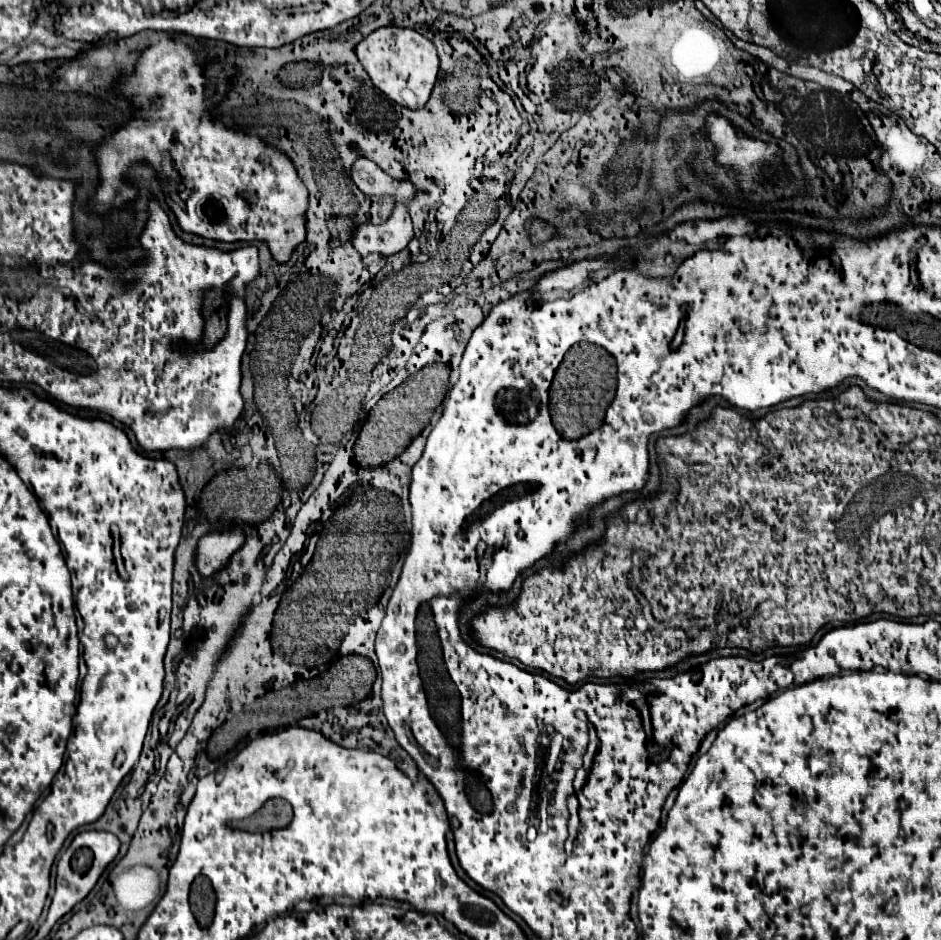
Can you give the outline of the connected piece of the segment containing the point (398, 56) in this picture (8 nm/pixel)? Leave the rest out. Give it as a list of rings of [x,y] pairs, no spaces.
[[[382,27],[376,29],[372,35],[368,35],[368,39],[364,39],[358,45],[356,53],[358,59],[364,57],[366,53],[366,59],[360,59],[360,63],[380,91],[384,91],[390,99],[408,109],[422,109],[422,105],[430,97],[430,91],[440,71],[440,57],[430,39],[426,39],[413,29]]]

